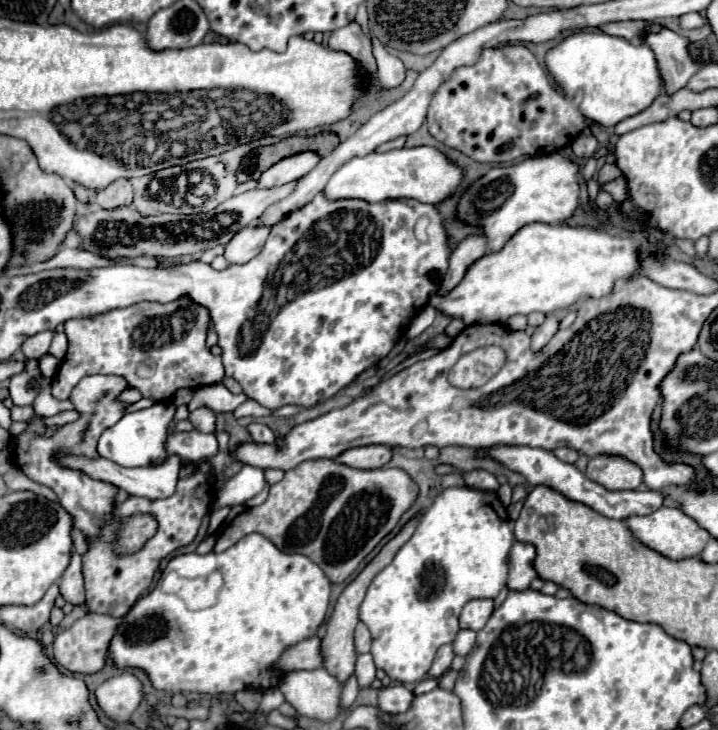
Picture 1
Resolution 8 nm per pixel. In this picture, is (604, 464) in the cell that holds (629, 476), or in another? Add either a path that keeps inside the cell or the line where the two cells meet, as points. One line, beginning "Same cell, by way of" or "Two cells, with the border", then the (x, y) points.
Same cell, by way of (617, 466)

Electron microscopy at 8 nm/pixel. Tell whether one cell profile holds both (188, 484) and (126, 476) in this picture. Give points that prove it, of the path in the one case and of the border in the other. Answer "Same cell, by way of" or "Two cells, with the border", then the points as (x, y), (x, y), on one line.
Two cells, with the border (130, 496), (146, 497), (147, 499), (152, 500), (164, 499), (173, 496), (173, 493), (175, 493), (179, 482), (181, 467), (185, 463)

